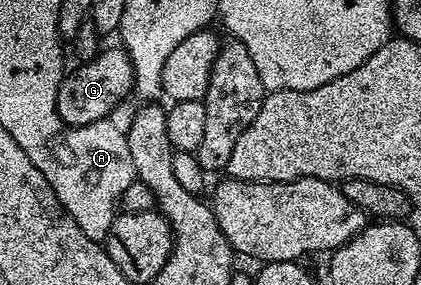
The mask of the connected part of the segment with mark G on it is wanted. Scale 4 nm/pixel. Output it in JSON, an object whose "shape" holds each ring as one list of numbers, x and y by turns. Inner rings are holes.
{"shape":[[102,48,93,55,98,57,93,57,86,65,79,66,70,77,69,74,62,76,61,86,57,88,57,109,66,124,89,124,108,118,113,108,122,104,132,94,133,64,124,48,116,48]]}

